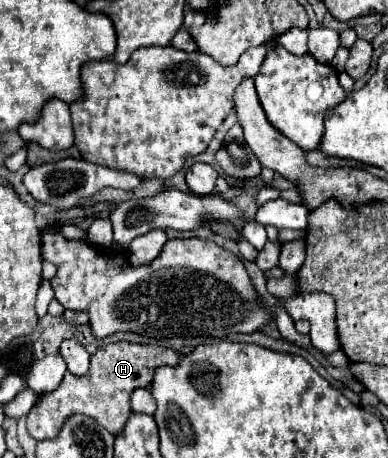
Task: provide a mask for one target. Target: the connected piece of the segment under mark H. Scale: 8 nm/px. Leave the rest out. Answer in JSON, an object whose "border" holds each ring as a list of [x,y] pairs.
{"border":[[[126,341],[104,345],[92,355],[86,375],[76,377],[66,373],[58,389],[38,397],[36,405],[28,413],[28,433],[38,441],[52,439],[58,435],[66,417],[72,413],[84,413],[96,419],[112,435],[118,435],[130,415],[130,393],[138,387],[150,387],[154,369],[162,365],[176,365],[178,359],[180,355],[176,351],[156,345],[136,345]]]}

